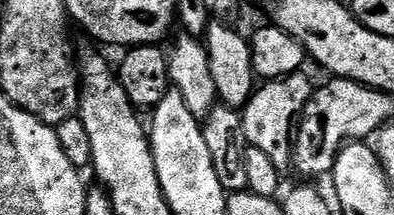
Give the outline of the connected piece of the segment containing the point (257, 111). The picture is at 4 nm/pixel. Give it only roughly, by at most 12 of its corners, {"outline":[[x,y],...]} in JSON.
{"outline":[[300,71],[247,100],[250,148],[292,168],[313,84]]}

